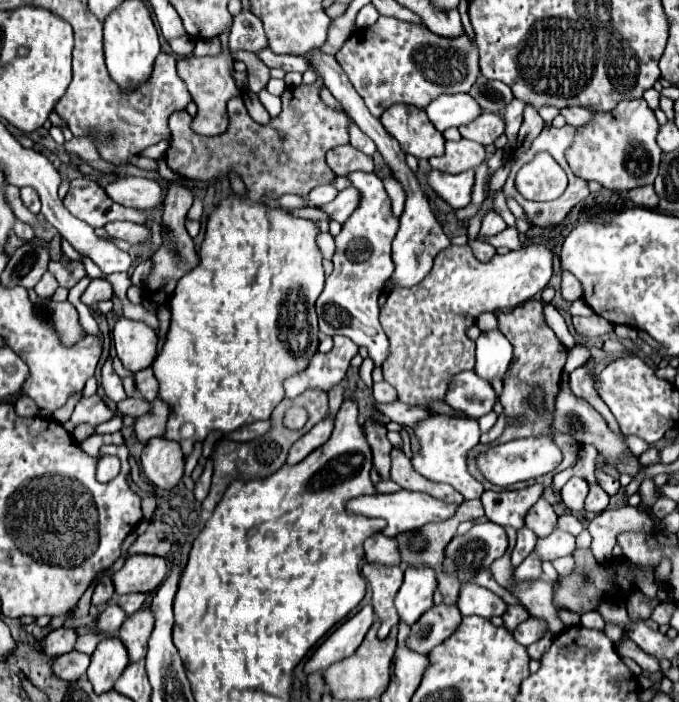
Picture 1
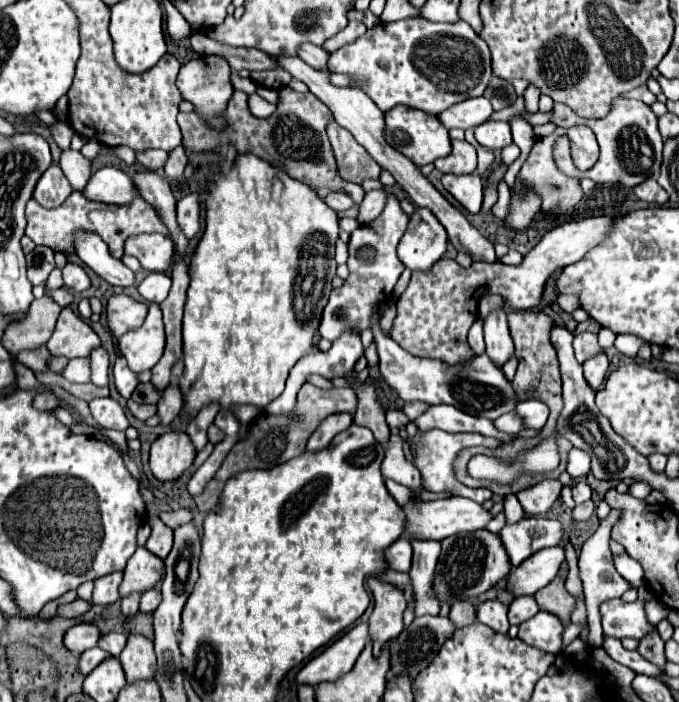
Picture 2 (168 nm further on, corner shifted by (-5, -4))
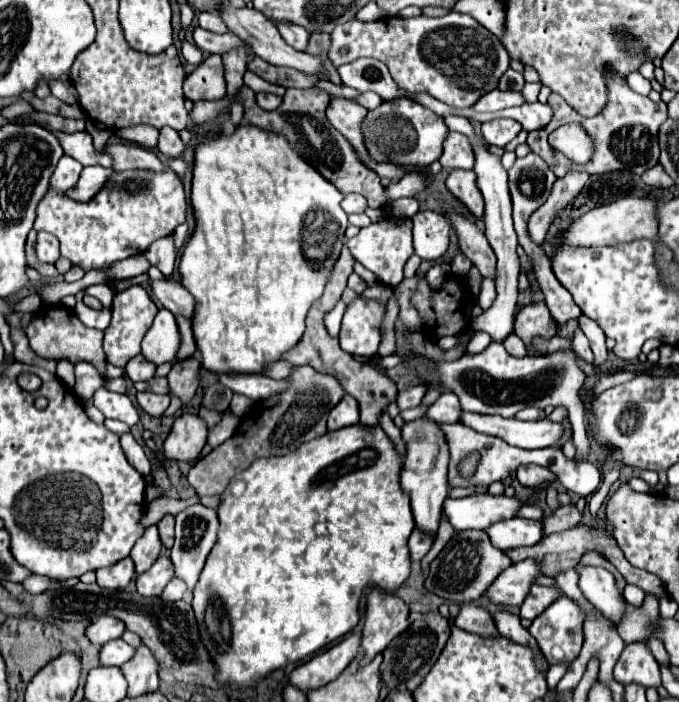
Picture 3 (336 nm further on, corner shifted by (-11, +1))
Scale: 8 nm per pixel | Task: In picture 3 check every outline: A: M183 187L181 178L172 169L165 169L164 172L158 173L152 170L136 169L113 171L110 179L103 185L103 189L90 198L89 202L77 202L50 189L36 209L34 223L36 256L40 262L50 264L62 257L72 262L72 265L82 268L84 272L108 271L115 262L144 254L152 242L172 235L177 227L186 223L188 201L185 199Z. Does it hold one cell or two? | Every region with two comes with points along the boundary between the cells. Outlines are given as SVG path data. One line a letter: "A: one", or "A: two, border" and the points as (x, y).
A: two, border (36, 231), (45, 230), (56, 237), (59, 243), (60, 256)

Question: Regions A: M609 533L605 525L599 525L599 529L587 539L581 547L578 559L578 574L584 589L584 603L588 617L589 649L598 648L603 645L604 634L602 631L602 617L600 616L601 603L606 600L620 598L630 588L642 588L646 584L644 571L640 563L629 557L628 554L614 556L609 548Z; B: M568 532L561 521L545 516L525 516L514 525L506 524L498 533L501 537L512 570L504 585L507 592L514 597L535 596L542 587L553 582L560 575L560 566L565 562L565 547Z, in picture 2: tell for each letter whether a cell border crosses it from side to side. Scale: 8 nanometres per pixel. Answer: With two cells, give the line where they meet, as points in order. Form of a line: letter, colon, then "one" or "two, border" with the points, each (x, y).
A: two, border (613, 555), (612, 561), (616, 570), (631, 587)
B: two, border (564, 544), (542, 547), (512, 568)

